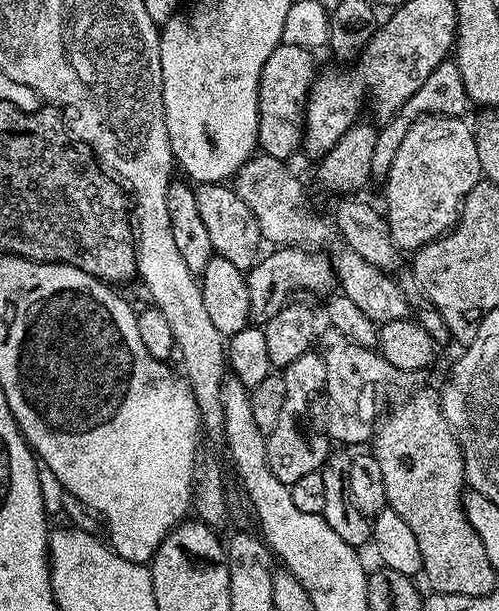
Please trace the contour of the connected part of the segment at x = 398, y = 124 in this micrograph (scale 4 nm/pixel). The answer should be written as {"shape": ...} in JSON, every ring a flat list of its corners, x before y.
{"shape":[[446,60,441,62,439,68,435,68,435,72,431,72,431,76,427,76,427,80,423,80,423,85,419,87,419,92,415,92,415,96,411,96,407,100,407,104,403,104,403,108,399,108,394,112,392,118,388,119,378,129,375,152,371,152,372,177,381,180,388,174,391,163,395,161,395,156,399,153,399,144,403,144,403,136,407,136,407,132,416,124,418,118,422,116,459,118,466,113,464,111,465,106,467,107,467,99,456,61]]}

